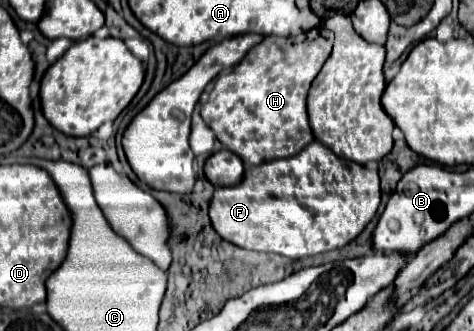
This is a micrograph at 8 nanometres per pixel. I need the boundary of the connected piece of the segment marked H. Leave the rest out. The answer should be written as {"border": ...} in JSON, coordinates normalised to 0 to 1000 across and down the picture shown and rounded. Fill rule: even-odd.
{"border":[[[675,79],[658,85],[646,103],[629,103],[624,121],[586,121],[578,109],[553,109],[553,127],[540,133],[506,193],[494,199],[489,224],[464,224],[451,272],[443,278],[443,302],[426,320],[426,356],[447,387],[456,417],[473,447],[494,459],[515,483],[515,495],[540,502],[582,477],[608,477],[629,465],[641,441],[662,423],[654,393],[650,338],[646,338],[646,290],[658,242],[671,230],[675,205],[692,181],[700,157],[705,103]]]}

